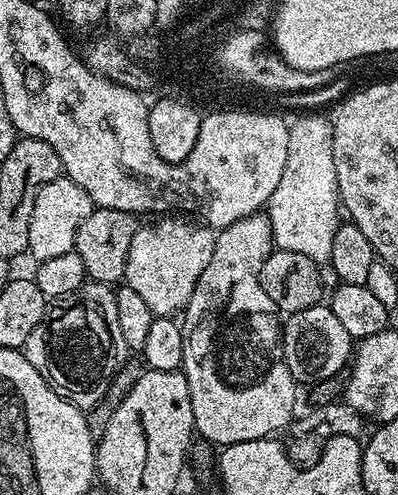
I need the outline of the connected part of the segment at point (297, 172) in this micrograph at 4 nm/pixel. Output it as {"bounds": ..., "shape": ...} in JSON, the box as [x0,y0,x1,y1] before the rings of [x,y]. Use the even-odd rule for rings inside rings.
{"bounds":[267,116,343,262],"shape":[[[321,116],[293,120],[289,124],[287,141],[283,176],[267,203],[273,242],[280,251],[307,254],[307,258],[325,262],[331,254],[331,244],[335,242],[337,226],[343,216],[335,178],[332,123]]]}

